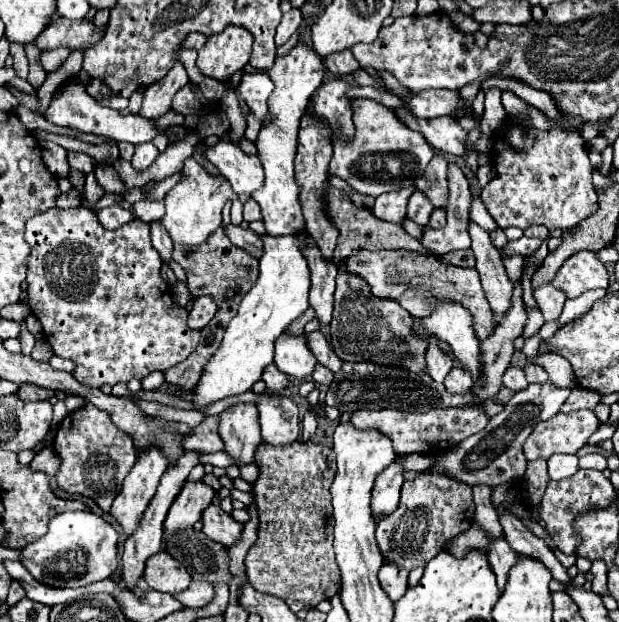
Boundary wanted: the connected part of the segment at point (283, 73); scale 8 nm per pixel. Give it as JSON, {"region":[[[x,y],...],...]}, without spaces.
{"region":[[[295,45],[289,55],[277,59],[275,65],[267,71],[267,75],[275,83],[275,89],[267,99],[271,119],[267,119],[267,123],[261,127],[255,141],[257,155],[265,169],[265,183],[259,191],[255,191],[253,199],[261,205],[263,221],[269,235],[295,233],[303,229],[303,211],[299,207],[299,189],[295,187],[293,165],[297,151],[297,129],[311,93],[323,83],[323,71],[325,67],[321,57],[309,51],[305,45]]]}

